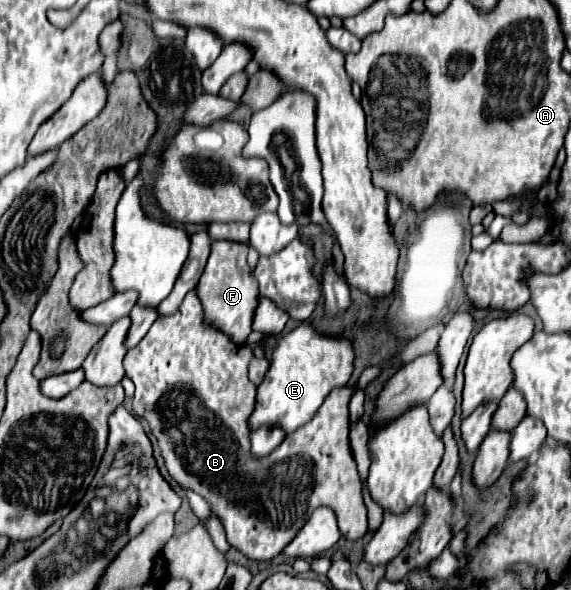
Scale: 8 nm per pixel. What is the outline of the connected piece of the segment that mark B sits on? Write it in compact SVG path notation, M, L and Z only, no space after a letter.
M196 290L186 294L176 314L158 316L140 344L128 350L124 368L126 376L136 384L134 412L148 420L152 434L158 438L170 476L184 490L194 490L206 498L212 514L218 514L222 526L226 524L228 544L258 562L278 556L294 540L298 530L306 524L306 518L310 518L318 506L328 506L336 512L344 538L364 538L368 530L368 518L362 500L362 482L348 440L348 402L357 388L365 389L380 374L380 368L366 368L355 386L334 388L308 424L286 434L282 444L266 458L254 458L248 450L248 418L256 406L256 386L248 380L250 358L254 358L250 346L238 346L228 336L204 328L202 306Z

